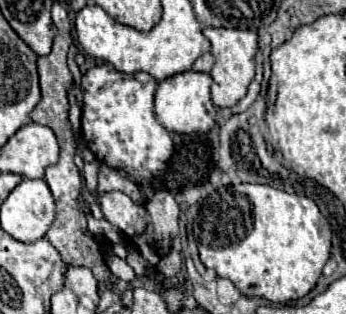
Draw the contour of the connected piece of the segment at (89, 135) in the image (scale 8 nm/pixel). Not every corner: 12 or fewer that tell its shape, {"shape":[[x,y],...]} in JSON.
{"shape":[[111,63],[81,79],[81,131],[101,163],[139,183],[173,141],[157,81]]}

